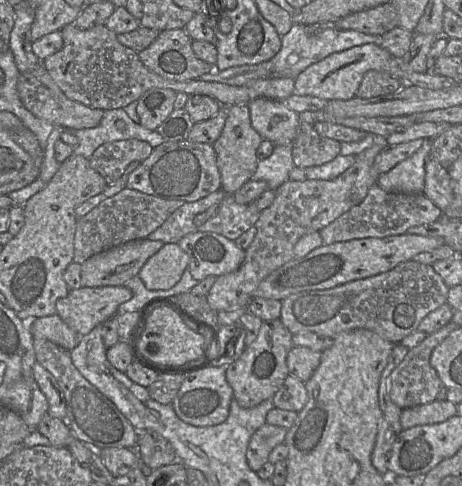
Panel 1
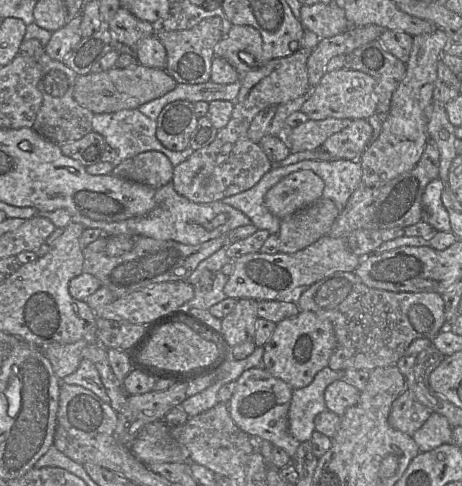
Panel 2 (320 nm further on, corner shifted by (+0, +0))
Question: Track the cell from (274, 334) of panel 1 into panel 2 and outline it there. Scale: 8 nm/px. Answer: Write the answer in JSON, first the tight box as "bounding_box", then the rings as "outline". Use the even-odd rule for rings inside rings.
{"bounding_box":[262,311,336,390],"outline":[[[300,311],[296,316],[276,323],[272,336],[263,346],[262,368],[272,376],[283,380],[293,390],[308,386],[314,376],[324,367],[328,366],[329,358],[336,347],[336,337],[332,324],[309,311]]]}

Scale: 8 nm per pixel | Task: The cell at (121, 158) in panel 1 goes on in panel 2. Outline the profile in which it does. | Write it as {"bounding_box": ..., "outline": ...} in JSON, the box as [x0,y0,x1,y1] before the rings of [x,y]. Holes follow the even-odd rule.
{"bounding_box":[111,150,173,189],"outline":[[[152,150],[123,160],[114,167],[111,174],[158,189],[171,182],[173,168],[166,155]]]}

